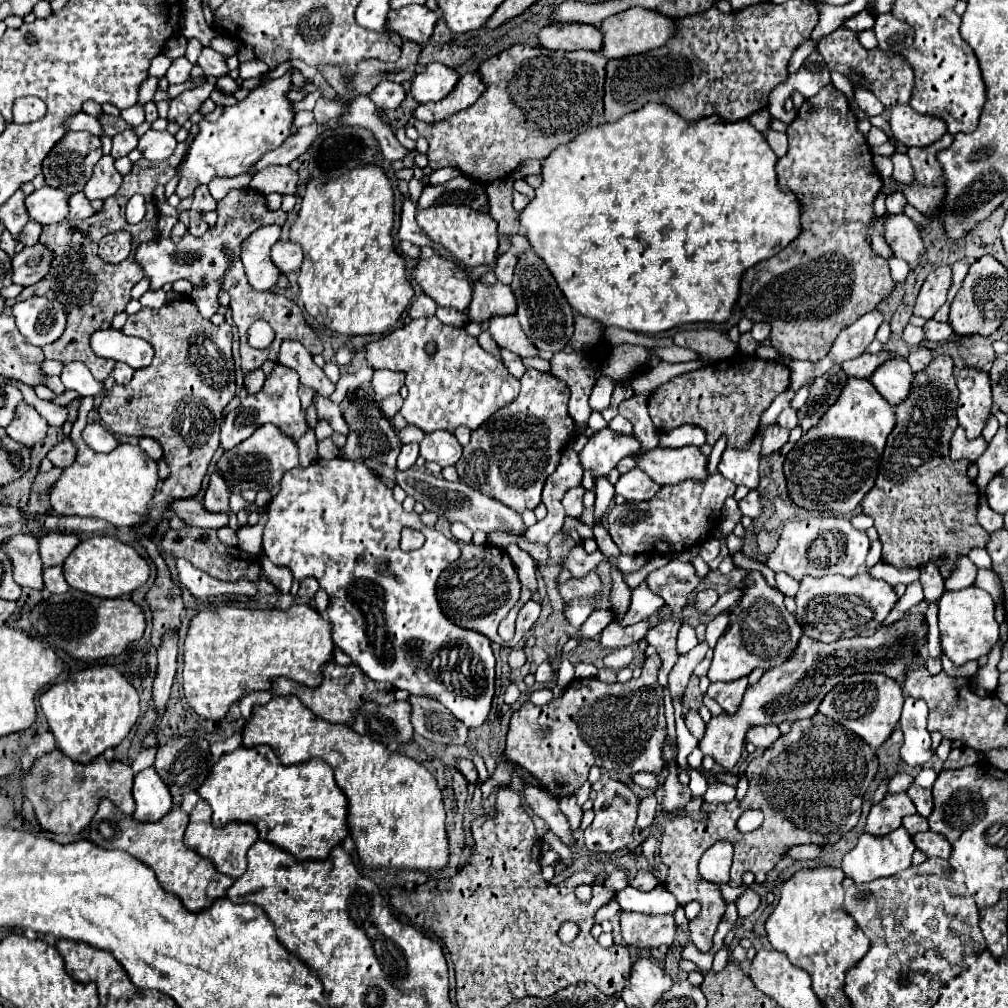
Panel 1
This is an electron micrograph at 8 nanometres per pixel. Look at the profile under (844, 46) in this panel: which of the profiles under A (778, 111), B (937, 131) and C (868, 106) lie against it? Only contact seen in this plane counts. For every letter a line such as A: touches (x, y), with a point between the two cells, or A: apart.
A: touches (823, 59)
B: touches (897, 104)
C: touches (873, 95)

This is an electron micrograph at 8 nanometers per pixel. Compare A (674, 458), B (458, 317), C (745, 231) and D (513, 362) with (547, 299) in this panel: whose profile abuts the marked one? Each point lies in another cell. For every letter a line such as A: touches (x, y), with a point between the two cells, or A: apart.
A: apart
B: apart
C: touches (553, 278)
D: apart

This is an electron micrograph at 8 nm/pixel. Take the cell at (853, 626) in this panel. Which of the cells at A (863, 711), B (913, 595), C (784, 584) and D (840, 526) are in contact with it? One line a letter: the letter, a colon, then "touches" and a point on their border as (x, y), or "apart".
A: apart
B: touches (889, 612)
C: touches (797, 589)
D: touches (831, 574)

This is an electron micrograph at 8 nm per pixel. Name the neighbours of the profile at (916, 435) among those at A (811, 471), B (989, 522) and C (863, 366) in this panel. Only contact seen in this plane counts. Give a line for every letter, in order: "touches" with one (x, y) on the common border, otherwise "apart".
A: touches (891, 430)
B: touches (977, 518)
C: apart

